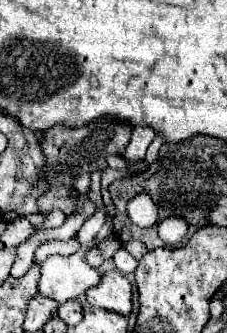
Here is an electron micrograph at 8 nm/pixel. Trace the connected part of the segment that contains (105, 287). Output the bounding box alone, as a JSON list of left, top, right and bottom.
[86,271,132,315]

